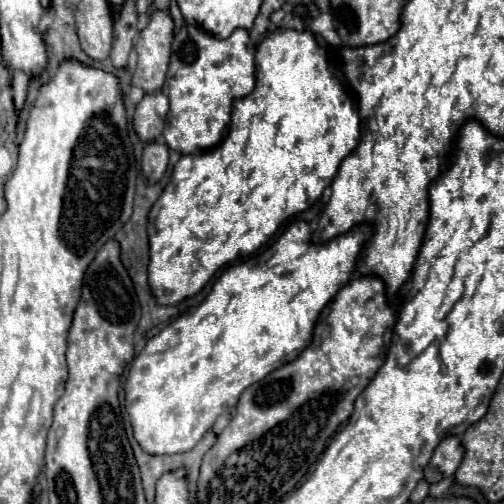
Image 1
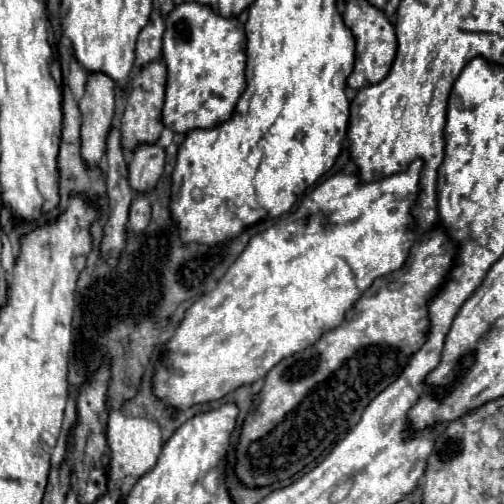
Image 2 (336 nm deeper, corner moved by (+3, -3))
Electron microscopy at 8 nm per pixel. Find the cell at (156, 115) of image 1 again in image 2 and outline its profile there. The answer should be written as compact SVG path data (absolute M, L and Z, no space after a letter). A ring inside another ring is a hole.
M140 143L130 159L130 187L136 193L148 193L156 187L164 171L164 149L158 143Z

